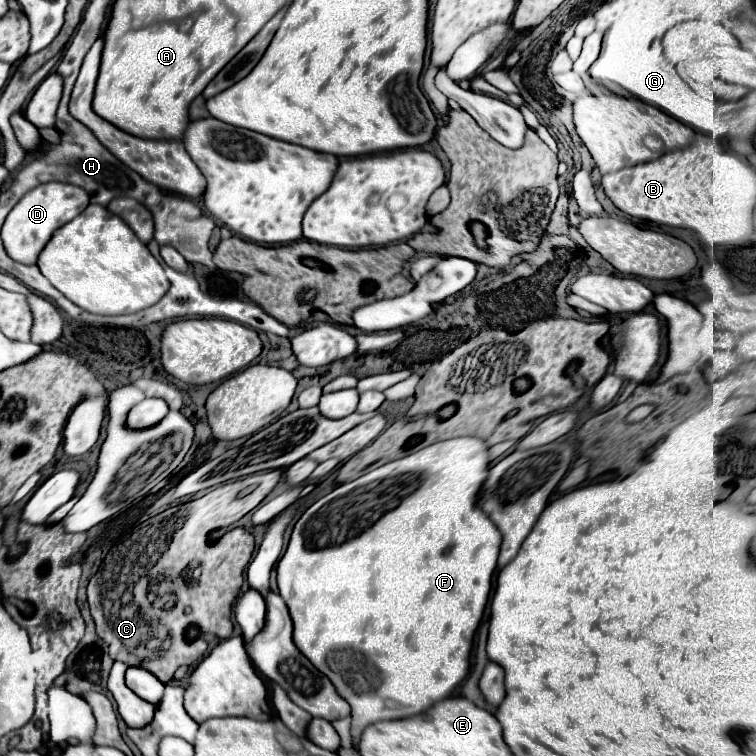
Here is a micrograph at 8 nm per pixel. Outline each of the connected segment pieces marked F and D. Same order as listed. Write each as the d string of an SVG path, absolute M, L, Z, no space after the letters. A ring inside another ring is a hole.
M462 436L442 440L428 448L444 448L444 454L450 454L450 458L434 466L418 490L366 528L358 526L358 518L350 520L348 512L348 502L356 502L356 494L360 492L358 478L336 486L312 502L296 520L288 550L276 566L278 590L294 622L294 642L322 674L336 680L336 690L348 696L348 684L328 664L330 652L356 648L356 652L368 656L380 668L380 688L372 696L356 696L360 708L368 716L376 716L376 722L420 714L450 696L466 678L474 634L490 596L500 550L498 528L478 508L478 490L490 468L484 440Z
M48 182L32 188L10 210L2 226L2 242L8 256L20 264L36 264L38 254L42 252L42 248L46 246L54 230L58 230L60 226L70 222L74 216L78 216L88 204L90 204L88 192L84 192L80 186L74 186L74 184Z

